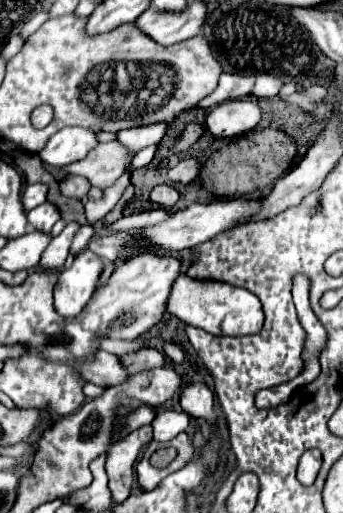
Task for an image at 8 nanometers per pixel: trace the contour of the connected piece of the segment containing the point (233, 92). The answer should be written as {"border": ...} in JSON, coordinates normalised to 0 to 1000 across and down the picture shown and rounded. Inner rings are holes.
{"border":[[[653,142],[641,150],[641,162],[636,170],[606,185],[595,189],[577,205],[606,212],[606,209],[624,209],[636,201],[653,201],[653,197],[671,197],[671,193],[700,193],[700,189],[717,189],[735,181],[735,170],[746,162],[746,146],[688,146],[688,142]]]}

